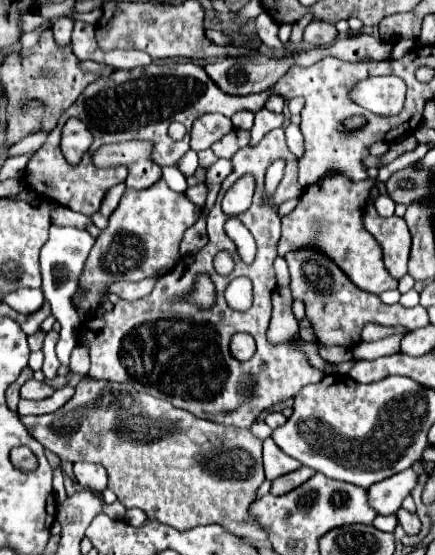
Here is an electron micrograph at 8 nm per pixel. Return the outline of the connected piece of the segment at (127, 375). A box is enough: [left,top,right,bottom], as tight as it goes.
[78,129,322,429]

